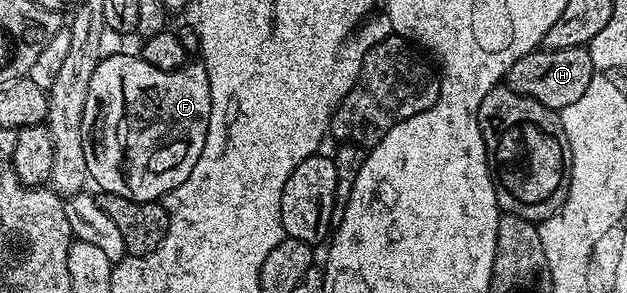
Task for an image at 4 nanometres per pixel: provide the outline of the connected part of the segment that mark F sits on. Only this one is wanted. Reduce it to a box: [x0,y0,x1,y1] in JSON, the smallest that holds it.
[82,55,212,203]

